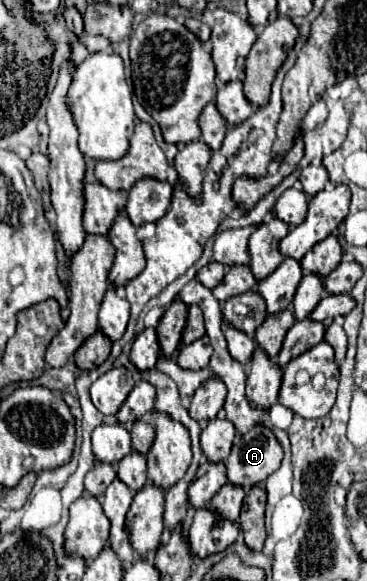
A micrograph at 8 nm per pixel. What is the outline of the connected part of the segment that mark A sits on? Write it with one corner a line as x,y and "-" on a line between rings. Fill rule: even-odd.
256,426
244,436
236,436
232,454
224,460
228,484
242,486
244,490
262,484
280,468
282,456
282,448
272,430
264,426

